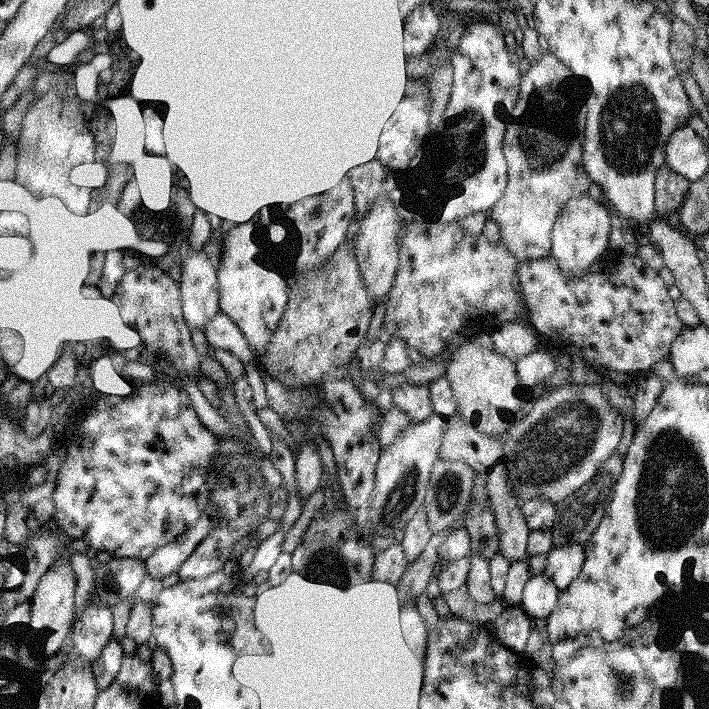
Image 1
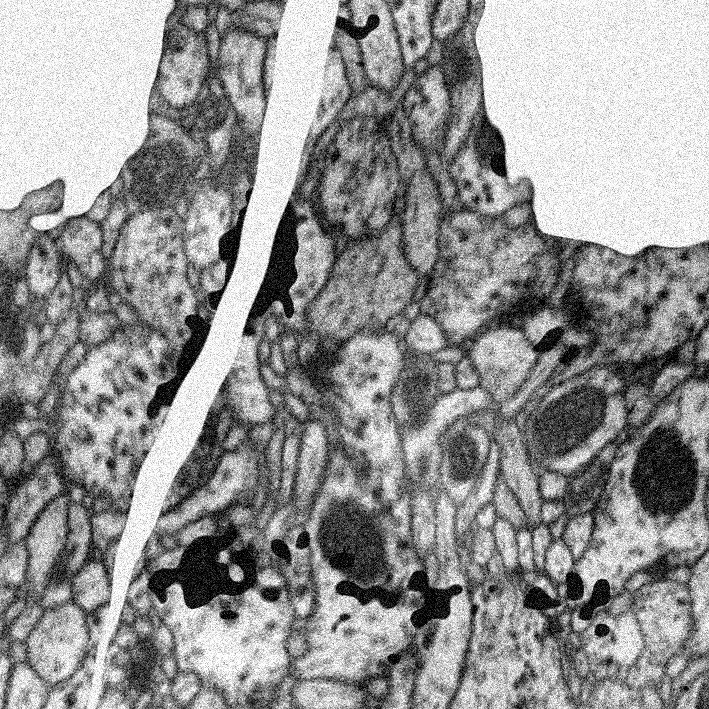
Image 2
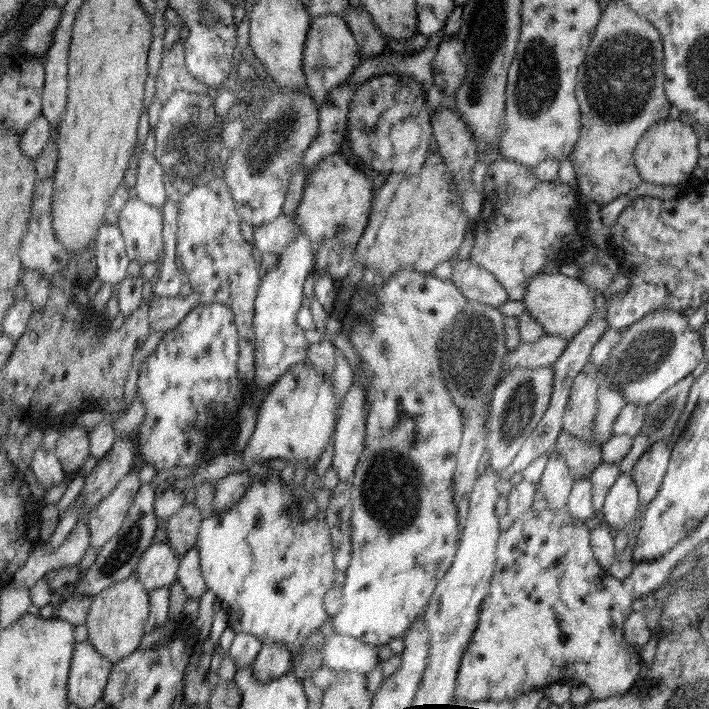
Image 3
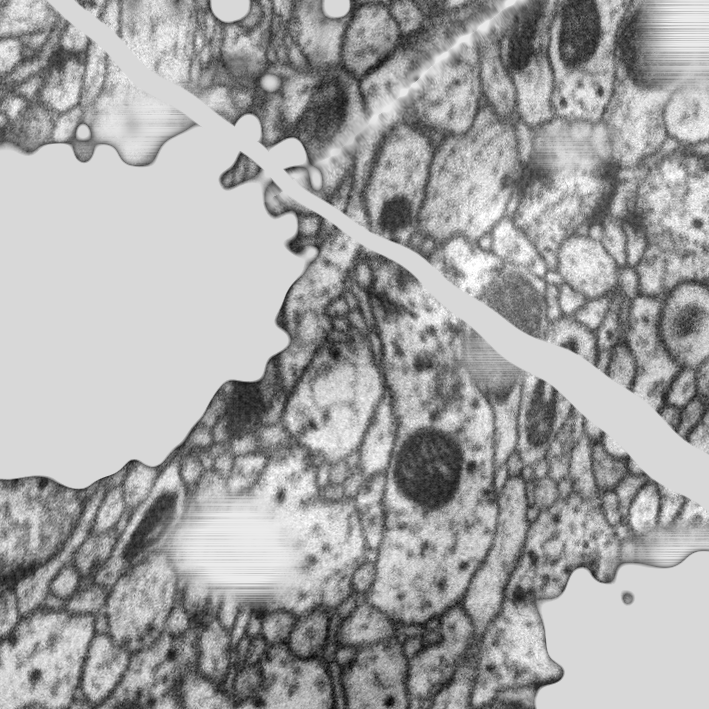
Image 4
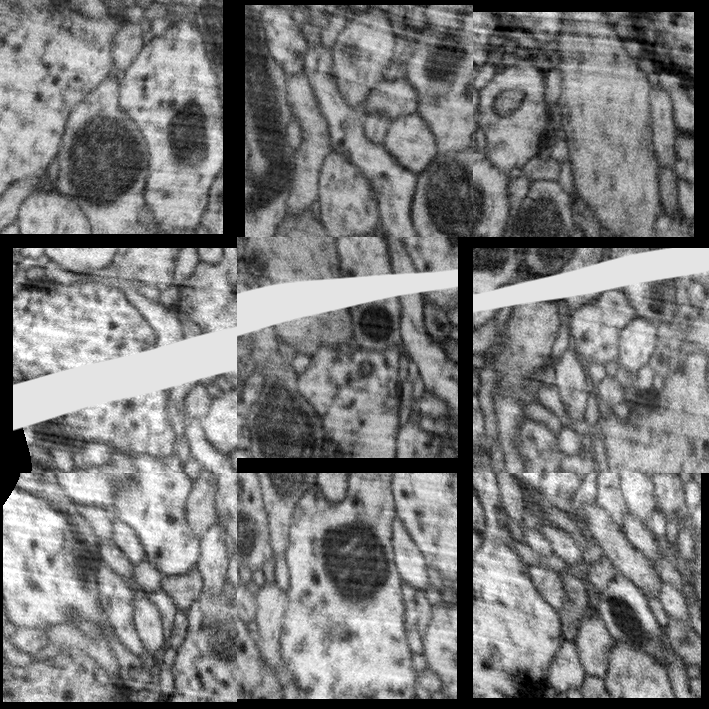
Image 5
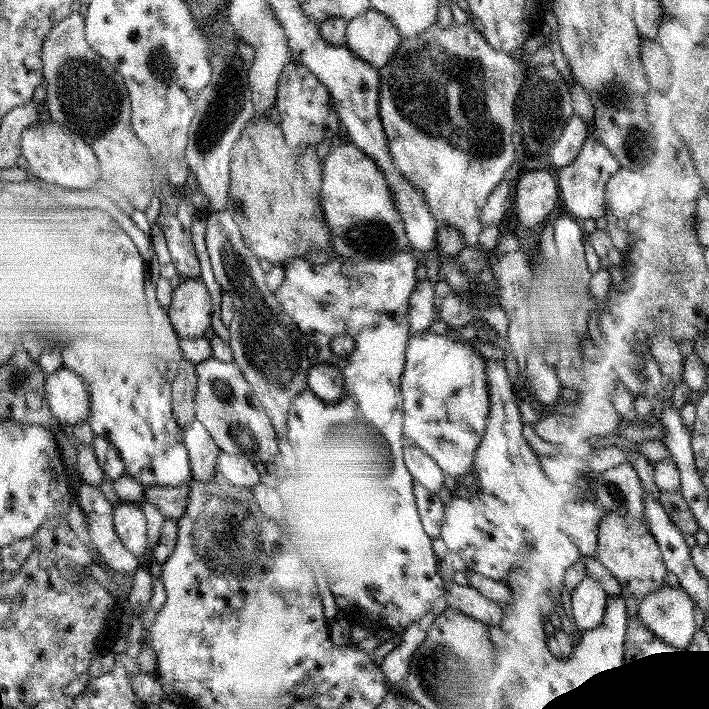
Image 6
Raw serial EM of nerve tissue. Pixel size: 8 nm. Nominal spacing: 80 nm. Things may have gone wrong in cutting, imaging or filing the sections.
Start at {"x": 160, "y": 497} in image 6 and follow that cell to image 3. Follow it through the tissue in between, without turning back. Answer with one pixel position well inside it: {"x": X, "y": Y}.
{"x": 583, "y": 460}

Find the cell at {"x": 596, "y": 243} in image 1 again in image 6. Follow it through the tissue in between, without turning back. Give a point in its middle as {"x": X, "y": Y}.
{"x": 54, "y": 154}

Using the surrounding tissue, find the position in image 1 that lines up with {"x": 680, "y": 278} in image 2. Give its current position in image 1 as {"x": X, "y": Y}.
{"x": 634, "y": 304}

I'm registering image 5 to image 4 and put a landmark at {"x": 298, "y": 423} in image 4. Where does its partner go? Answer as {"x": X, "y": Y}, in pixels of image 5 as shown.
{"x": 478, "y": 531}

